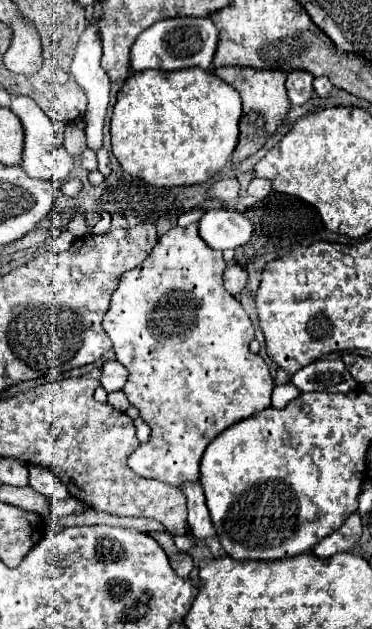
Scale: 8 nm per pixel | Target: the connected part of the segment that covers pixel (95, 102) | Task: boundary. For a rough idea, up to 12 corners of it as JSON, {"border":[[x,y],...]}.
{"border":[[94,24],[78,46],[70,72],[88,98],[86,142],[102,146],[110,80],[100,66]]}

